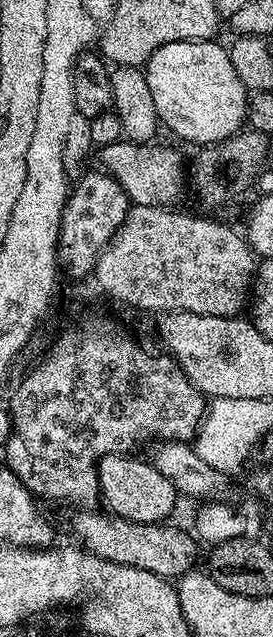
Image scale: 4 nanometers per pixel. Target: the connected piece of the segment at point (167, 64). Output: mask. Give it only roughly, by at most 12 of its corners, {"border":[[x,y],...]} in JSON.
{"border":[[217,40],[163,44],[143,69],[160,125],[198,147],[246,125]]}

